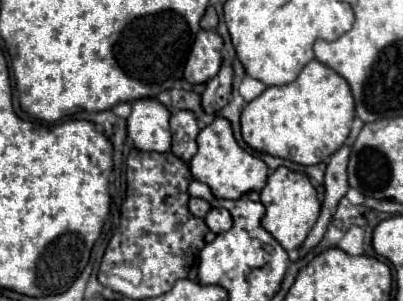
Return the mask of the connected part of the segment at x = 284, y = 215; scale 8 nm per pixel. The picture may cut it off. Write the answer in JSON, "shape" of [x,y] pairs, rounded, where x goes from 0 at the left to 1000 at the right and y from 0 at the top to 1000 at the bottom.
{"shape":[[[690,555],[670,588],[655,628],[645,635],[645,668],[660,688],[660,708],[650,721],[650,754],[710,827],[725,834],[744,821],[779,754],[789,714],[794,714],[794,668],[784,654],[784,628],[769,608],[769,595],[749,575],[715,568],[710,555]]]}

